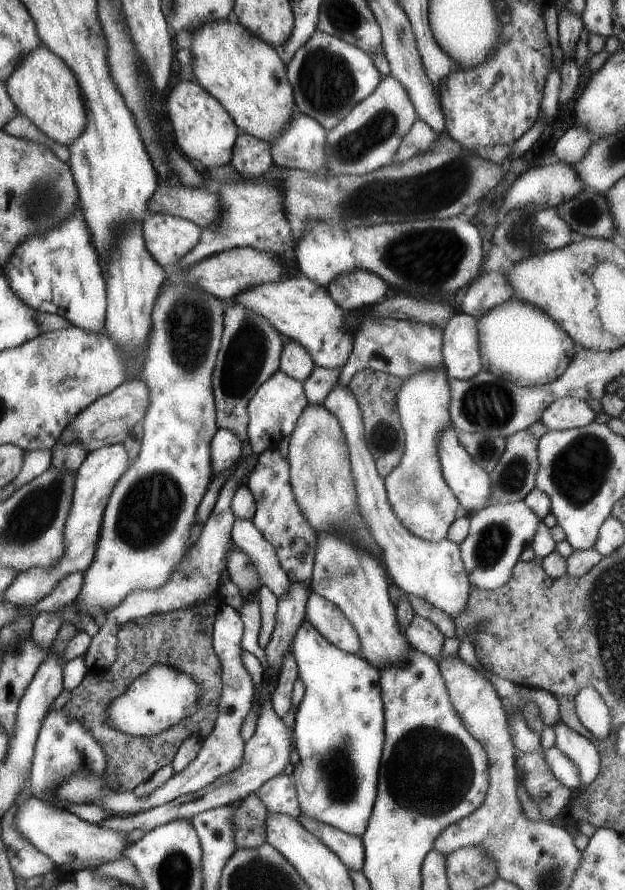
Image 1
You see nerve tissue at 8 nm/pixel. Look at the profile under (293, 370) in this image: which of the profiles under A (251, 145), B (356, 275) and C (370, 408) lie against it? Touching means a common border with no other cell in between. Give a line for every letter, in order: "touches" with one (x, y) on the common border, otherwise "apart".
A: apart
B: apart
C: apart

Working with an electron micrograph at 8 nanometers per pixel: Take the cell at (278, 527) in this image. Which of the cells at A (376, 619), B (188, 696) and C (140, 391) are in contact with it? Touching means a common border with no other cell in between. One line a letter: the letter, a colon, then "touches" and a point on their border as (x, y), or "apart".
A: touches (313, 559)
B: apart
C: apart

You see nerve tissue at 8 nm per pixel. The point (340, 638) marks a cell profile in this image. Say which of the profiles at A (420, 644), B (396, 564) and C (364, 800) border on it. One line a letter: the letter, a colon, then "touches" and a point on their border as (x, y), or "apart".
A: apart
B: apart
C: touches (326, 639)

